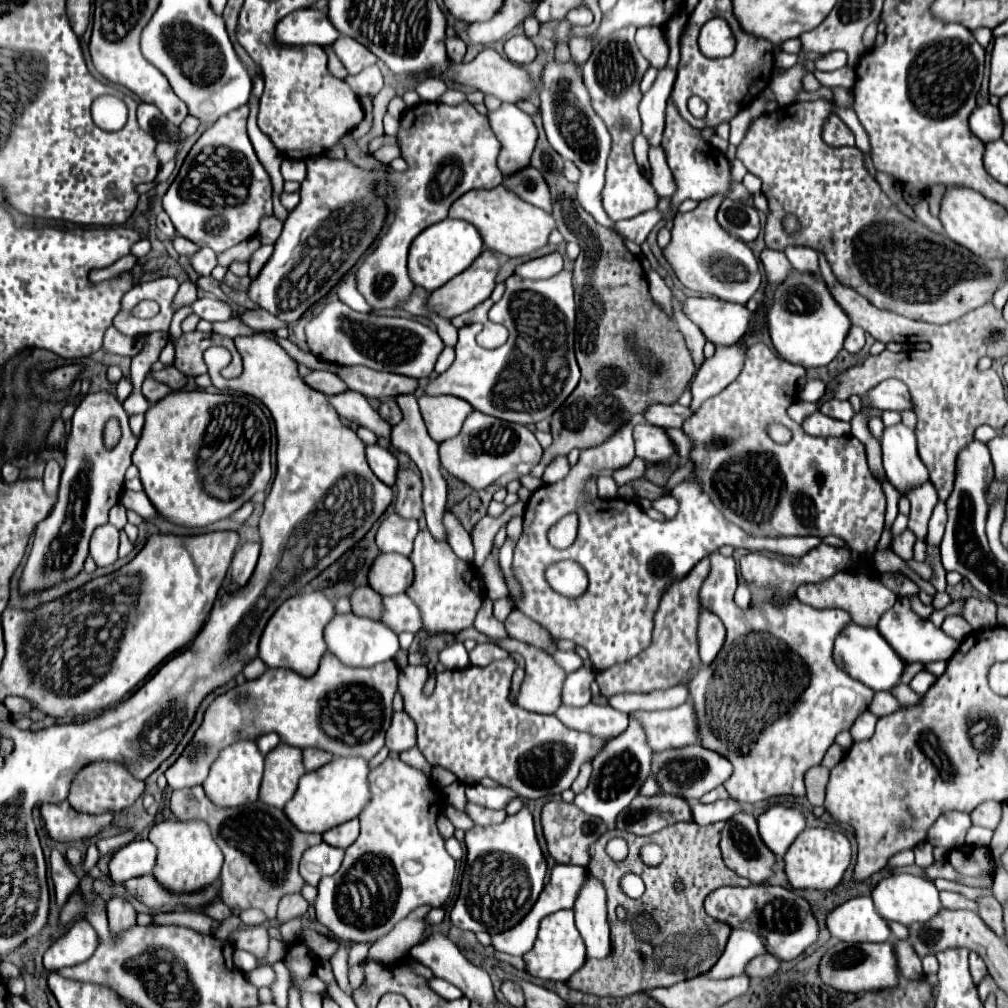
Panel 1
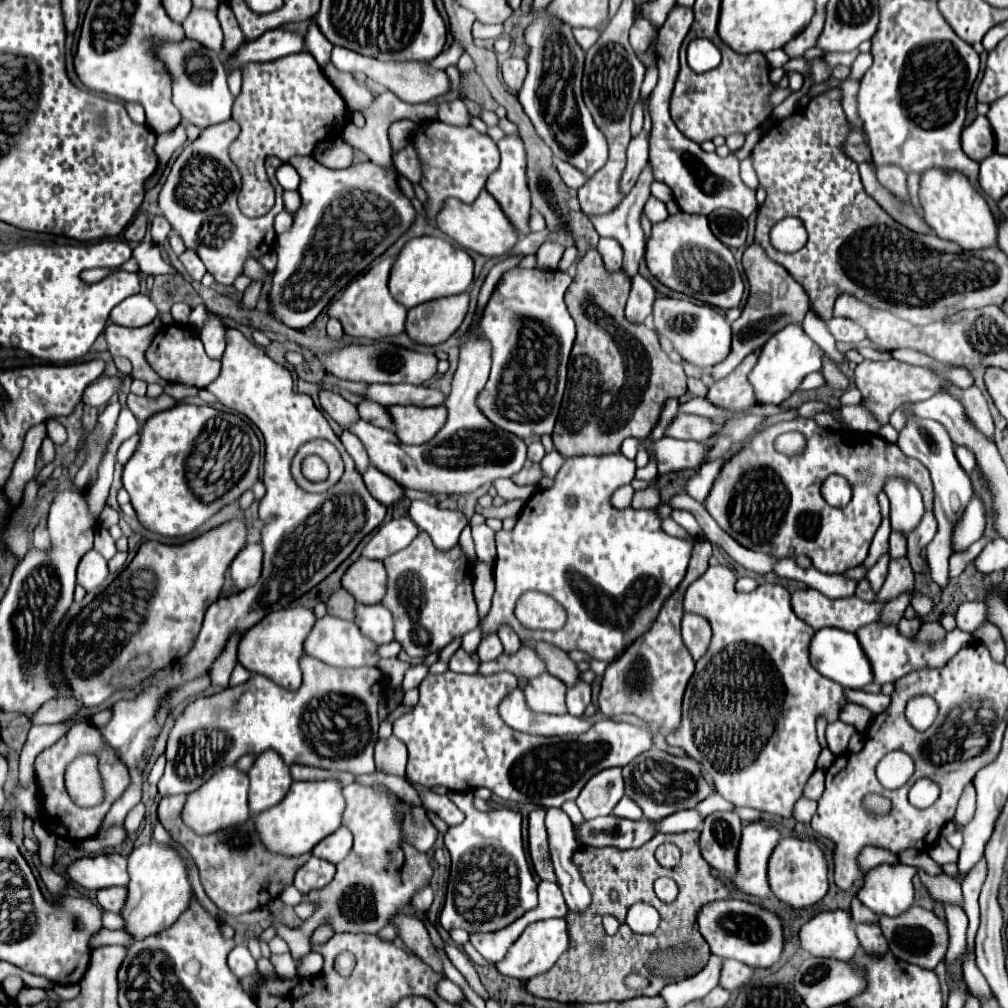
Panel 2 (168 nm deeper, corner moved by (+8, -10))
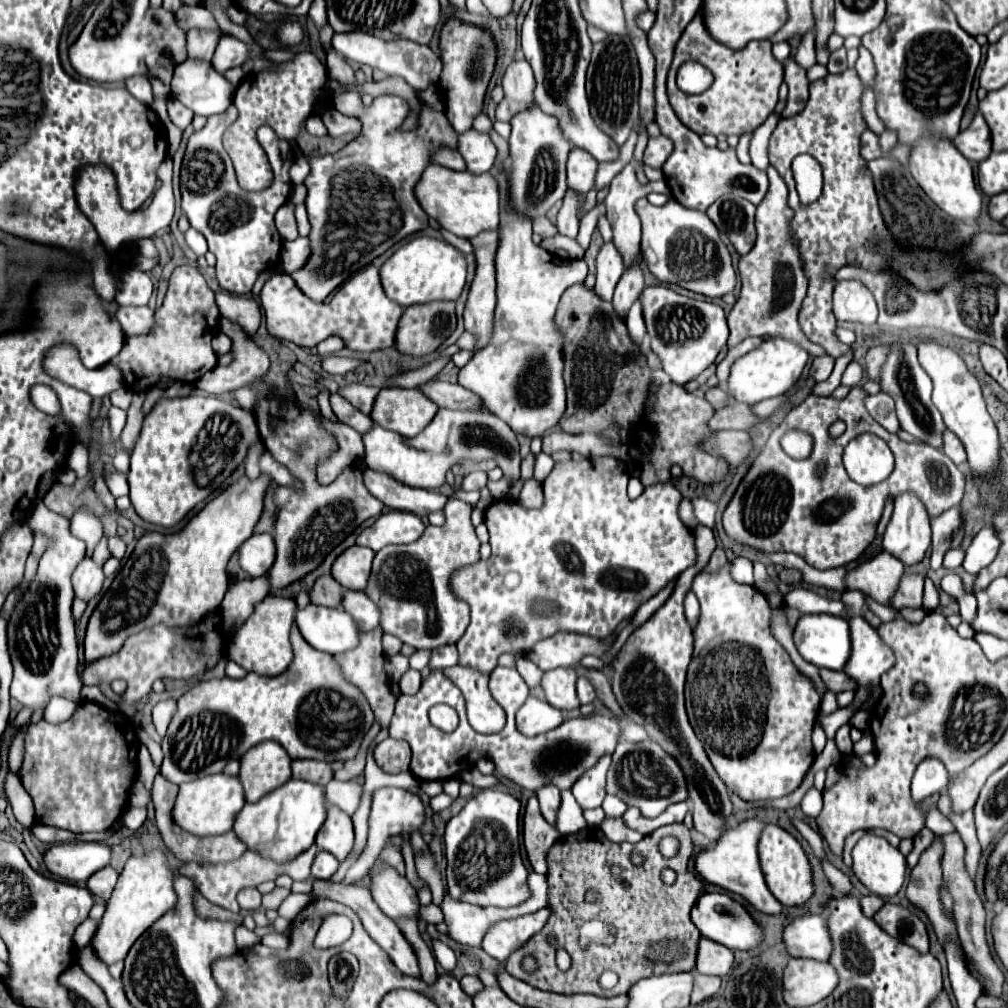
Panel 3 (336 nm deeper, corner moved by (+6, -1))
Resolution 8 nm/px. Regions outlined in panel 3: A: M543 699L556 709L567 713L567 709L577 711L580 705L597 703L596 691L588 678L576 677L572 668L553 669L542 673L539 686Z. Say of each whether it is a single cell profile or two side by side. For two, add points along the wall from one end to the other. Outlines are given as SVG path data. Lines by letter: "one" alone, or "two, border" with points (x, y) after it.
A: two, border (578, 678), (575, 681), (575, 692), (580, 704)

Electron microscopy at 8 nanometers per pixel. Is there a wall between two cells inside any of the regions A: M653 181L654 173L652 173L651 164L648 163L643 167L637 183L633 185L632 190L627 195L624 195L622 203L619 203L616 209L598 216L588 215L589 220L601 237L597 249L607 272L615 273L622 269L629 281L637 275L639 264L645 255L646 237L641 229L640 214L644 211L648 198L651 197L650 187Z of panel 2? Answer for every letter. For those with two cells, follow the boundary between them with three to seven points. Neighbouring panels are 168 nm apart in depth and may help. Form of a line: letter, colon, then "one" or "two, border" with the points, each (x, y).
A: two, border (601, 237), (612, 237), (618, 243), (622, 250), (622, 268)

